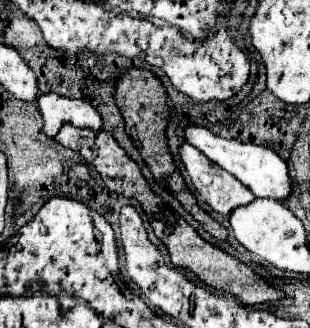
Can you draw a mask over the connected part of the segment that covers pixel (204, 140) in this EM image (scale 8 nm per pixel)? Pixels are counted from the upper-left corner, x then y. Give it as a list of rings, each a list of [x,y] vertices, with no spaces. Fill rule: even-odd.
[[[189,125],[185,129],[185,137],[193,147],[203,151],[213,163],[223,167],[227,173],[237,177],[257,197],[267,197],[267,199],[275,199],[275,201],[281,201],[281,203],[289,201],[293,187],[291,187],[289,173],[287,173],[287,163],[273,149],[253,145],[253,143],[243,143],[243,141],[237,141],[237,139],[221,139],[221,137],[213,135],[209,129],[197,127],[197,125]]]

